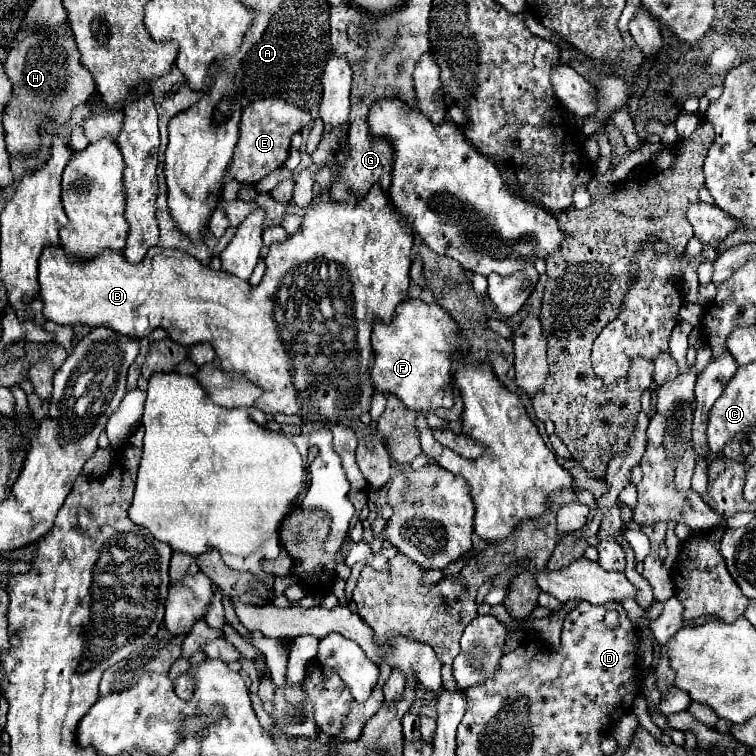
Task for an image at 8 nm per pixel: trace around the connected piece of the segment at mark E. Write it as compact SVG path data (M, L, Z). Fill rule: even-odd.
M263 98L251 102L241 116L239 124L239 142L231 160L231 174L237 182L243 184L257 184L263 176L283 166L289 156L291 136L305 128L311 122L307 110L301 110L285 100L279 98Z

